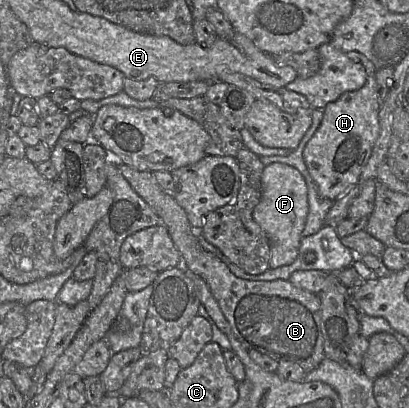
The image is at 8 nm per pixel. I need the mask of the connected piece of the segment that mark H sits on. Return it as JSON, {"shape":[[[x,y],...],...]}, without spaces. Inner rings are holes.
{"shape":[[[371,75],[362,88],[343,93],[323,109],[321,124],[303,150],[305,164],[322,197],[334,201],[359,182],[360,175],[379,136],[379,111],[381,106],[382,104],[380,104],[378,98],[377,81],[375,75]]]}

